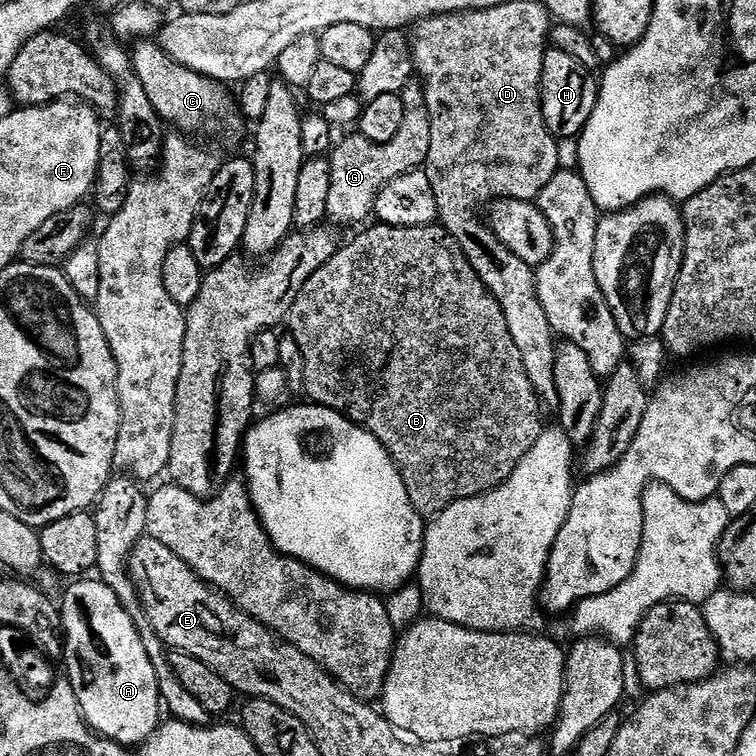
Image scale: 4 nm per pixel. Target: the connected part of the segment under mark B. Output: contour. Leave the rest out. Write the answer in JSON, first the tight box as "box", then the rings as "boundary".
{"box":[286,223,546,518],"boundary":[[[373,223],[373,227],[360,233],[352,242],[339,247],[335,255],[323,267],[314,273],[299,291],[294,306],[286,317],[289,324],[289,335],[295,338],[302,351],[304,364],[303,395],[311,403],[321,404],[335,411],[338,404],[348,404],[350,410],[358,408],[364,414],[364,420],[356,416],[354,423],[360,428],[368,424],[368,414],[376,410],[376,433],[374,438],[382,442],[382,446],[392,455],[396,468],[404,479],[406,494],[410,494],[410,502],[414,510],[425,518],[435,518],[442,510],[446,510],[454,502],[481,496],[502,484],[506,478],[530,454],[534,442],[546,431],[540,397],[536,395],[530,382],[530,374],[526,374],[526,366],[522,366],[522,354],[518,354],[518,346],[514,346],[514,338],[510,338],[510,326],[506,326],[506,314],[502,314],[502,306],[490,294],[490,290],[474,274],[474,266],[462,254],[458,242],[439,223],[427,224],[421,228],[403,228],[389,224]]]}

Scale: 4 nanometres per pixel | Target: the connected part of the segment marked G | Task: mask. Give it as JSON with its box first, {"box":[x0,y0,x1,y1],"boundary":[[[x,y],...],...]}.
{"box":[327,83,430,224],"boundary":[[[419,83],[407,84],[403,90],[404,113],[402,114],[402,130],[390,138],[390,142],[379,144],[370,142],[370,138],[353,134],[344,141],[337,143],[330,153],[330,196],[328,202],[327,219],[336,224],[360,224],[367,216],[371,217],[376,211],[376,199],[378,194],[387,184],[394,182],[407,172],[423,169],[426,158],[430,154],[430,110],[426,110],[426,98],[424,89]]]}

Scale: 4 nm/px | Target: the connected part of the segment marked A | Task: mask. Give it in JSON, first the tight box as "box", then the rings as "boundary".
{"box":[62,578,162,746],"boundary":[[[76,578],[64,592],[62,600],[62,635],[64,650],[62,661],[68,667],[66,679],[72,684],[74,694],[78,698],[78,706],[84,715],[89,728],[105,740],[125,746],[142,746],[155,733],[162,723],[162,703],[159,694],[158,680],[150,658],[146,658],[146,646],[142,646],[142,638],[122,602],[118,602],[118,594],[110,590],[99,578]]]}

